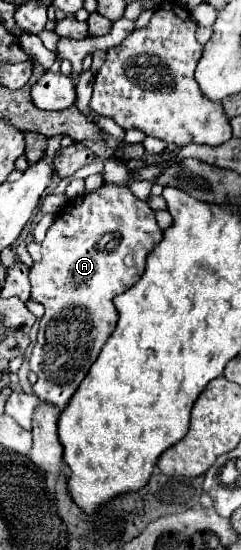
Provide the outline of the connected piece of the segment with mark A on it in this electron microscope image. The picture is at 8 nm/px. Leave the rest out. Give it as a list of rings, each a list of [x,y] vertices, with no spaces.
[[[103,185],[93,193],[81,195],[81,199],[75,199],[53,221],[45,241],[41,243],[43,257],[29,271],[31,297],[45,307],[45,315],[39,323],[41,327],[37,343],[31,353],[31,371],[39,375],[39,381],[33,385],[33,391],[41,401],[57,405],[59,409],[67,407],[71,395],[85,379],[89,367],[95,363],[101,347],[117,325],[119,315],[113,305],[113,299],[139,281],[145,271],[147,255],[161,239],[163,231],[157,229],[153,209],[145,201],[137,199],[129,191],[129,187],[123,185]]]

